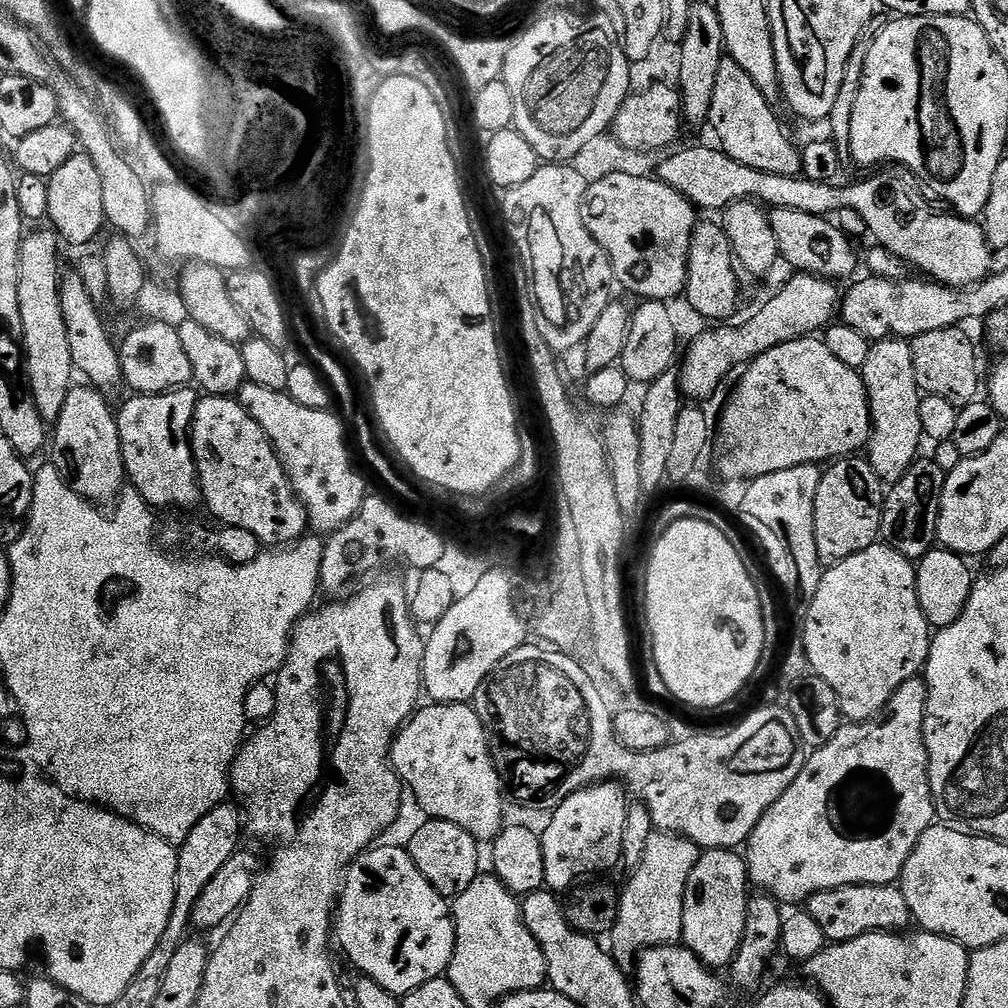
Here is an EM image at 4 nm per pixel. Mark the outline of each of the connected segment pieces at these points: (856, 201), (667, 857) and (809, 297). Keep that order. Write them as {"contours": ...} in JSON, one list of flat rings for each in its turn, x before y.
{"contours":[[[711,146,712,148,684,148,681,152,673,151,671,154,673,156,668,156,660,164,660,172,658,172,658,179,661,180,666,186,670,186,674,190,678,190,678,194,682,194,691,202,695,204,697,209,704,210,704,208,717,208,717,210,723,210,729,208,731,204,736,204,740,200,750,200,753,202,759,202,761,205,767,206,769,209,773,208,785,208,786,210,794,210,795,212,801,212,802,214,814,214,815,216,827,217,828,204,833,210,839,209,841,206,846,208,856,208,859,214,862,214,862,218,865,219,866,226,870,233,871,238,876,240,875,243,879,247,890,250,890,254,894,254,898,259,903,260,905,265,917,268,917,273,923,274,925,277,931,278,935,283,942,284,950,288,970,288,972,285,977,284,978,281,984,280,993,271,994,265,992,265,992,259,994,259,994,253,992,248,986,242,984,237,983,227,975,219,965,218,962,216,957,216,955,214,949,214,949,216,939,216,936,212,931,212,928,208,923,208,920,205,920,200,915,196,914,193,908,192,908,188,899,180,898,177,892,176,887,180,884,176,868,176,865,178,861,184,856,184,853,188,848,188,845,192,836,193,835,187,832,184,815,184,809,180,805,180,803,175,799,176,783,176,782,174,766,174,762,170,750,170,750,166,742,166,742,162,734,162,734,158,730,158,725,152,720,151,719,147]],[[653,831,646,842,642,862,631,873,628,885,620,892,620,917,610,933,610,951,620,967,628,970,640,953,648,948,677,943,683,937,682,910,690,870,698,862,702,849,686,836]],[[792,274,777,290,776,296,770,297,745,324,740,324,737,328,716,326,713,327,716,328,713,332,705,330,687,345,684,365,679,365,681,393,689,401,705,402,719,390,720,383,736,367,739,369,747,365,786,342,808,338,827,329,833,323,842,299,841,289,836,288,839,287,833,281,825,280,822,276]]]}

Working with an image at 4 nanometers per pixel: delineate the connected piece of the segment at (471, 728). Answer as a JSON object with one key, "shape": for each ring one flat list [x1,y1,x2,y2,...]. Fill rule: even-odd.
{"shape":[[435,702,421,707,412,713,412,719,400,729,392,744,392,767,401,781,412,791,416,804,425,817,445,820,462,826,478,842,491,842,506,827,504,820,504,800,506,792,494,766,492,748,488,744,488,732,482,726,475,707,467,704,437,704]]}

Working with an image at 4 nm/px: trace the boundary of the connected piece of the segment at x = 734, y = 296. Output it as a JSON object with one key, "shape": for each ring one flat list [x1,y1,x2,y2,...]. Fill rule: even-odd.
{"shape":[[697,223,688,255,688,281,683,295,706,322,728,322,740,304,740,276,730,238,719,223],[716,320,716,321,712,321]]}

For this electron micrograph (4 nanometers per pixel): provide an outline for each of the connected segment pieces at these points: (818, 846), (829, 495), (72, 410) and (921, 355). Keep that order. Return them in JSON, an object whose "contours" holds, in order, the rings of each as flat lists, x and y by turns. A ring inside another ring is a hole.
{"contours":[[[923,679,907,680,890,698,890,702,886,702,886,706,878,715,873,716,871,720,845,723,838,730,838,734,834,734,834,738,826,742,826,746,815,749,809,755,798,778,794,778,794,782,785,790,782,798,778,798,778,802,774,802,774,806,766,810,766,814,752,831,752,836,746,845,748,879,759,891,768,893,769,896,780,901,781,905,800,906,815,892,825,892,831,888,845,888,855,884,895,885,899,881,902,870,906,866,906,858,910,858,918,838,922,838,924,831,932,827,937,819,936,805,932,803,932,791,928,785,928,751,924,741,924,711,927,697,928,688,924,685]],[[841,458,820,477,818,494,814,498,814,542,818,546,818,558,825,569,833,568,838,562,866,550,877,543,880,537,880,523,886,495,885,481,874,474,874,470,864,458]],[[91,386,73,387,66,398,66,406,62,406,62,414,54,425,54,431,50,436,51,459,56,469,64,475,64,481,80,496,85,496,97,506,108,506,119,497,126,487,126,473,124,459,122,458,122,446,118,438,118,426,116,425,116,412,108,405,108,400,103,391]],[[963,327,946,330,930,330,930,334,916,336,910,342,914,358,914,378,924,396,946,398,956,408,961,409,973,403,982,392,980,364,976,361,976,348]]]}

